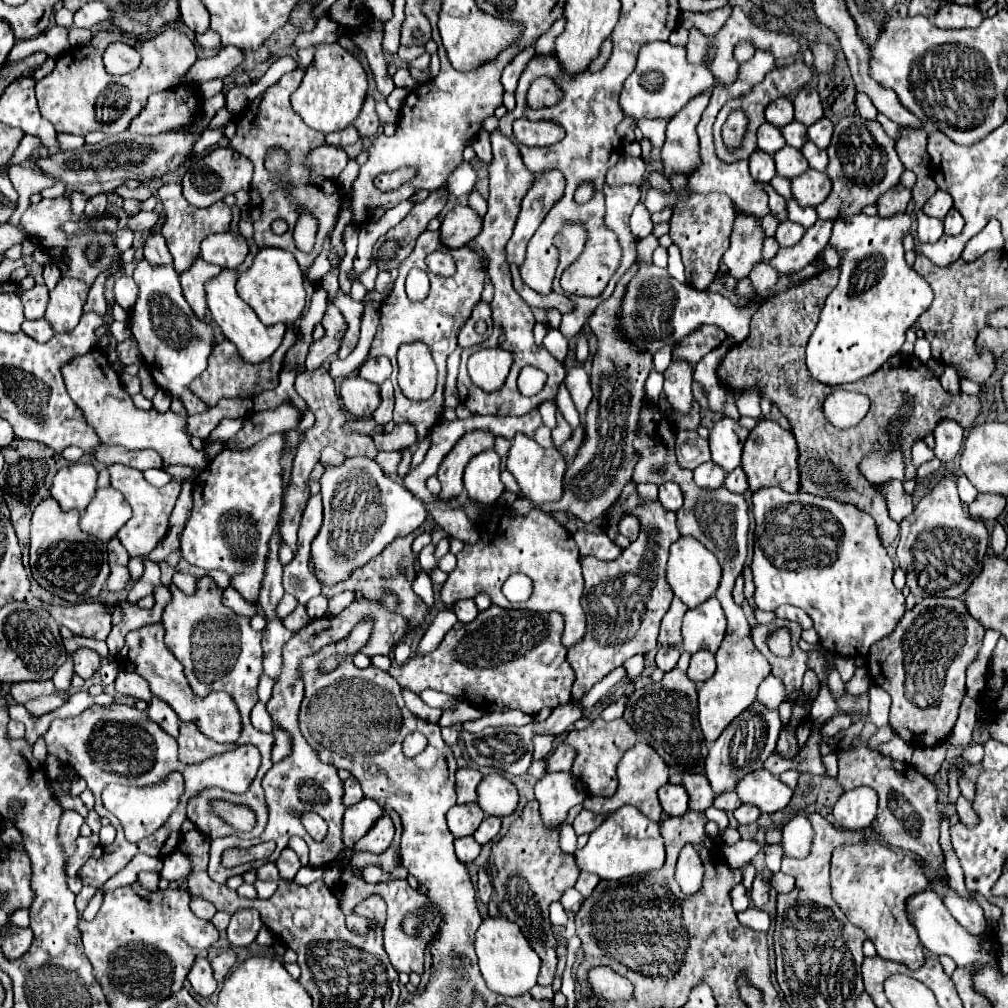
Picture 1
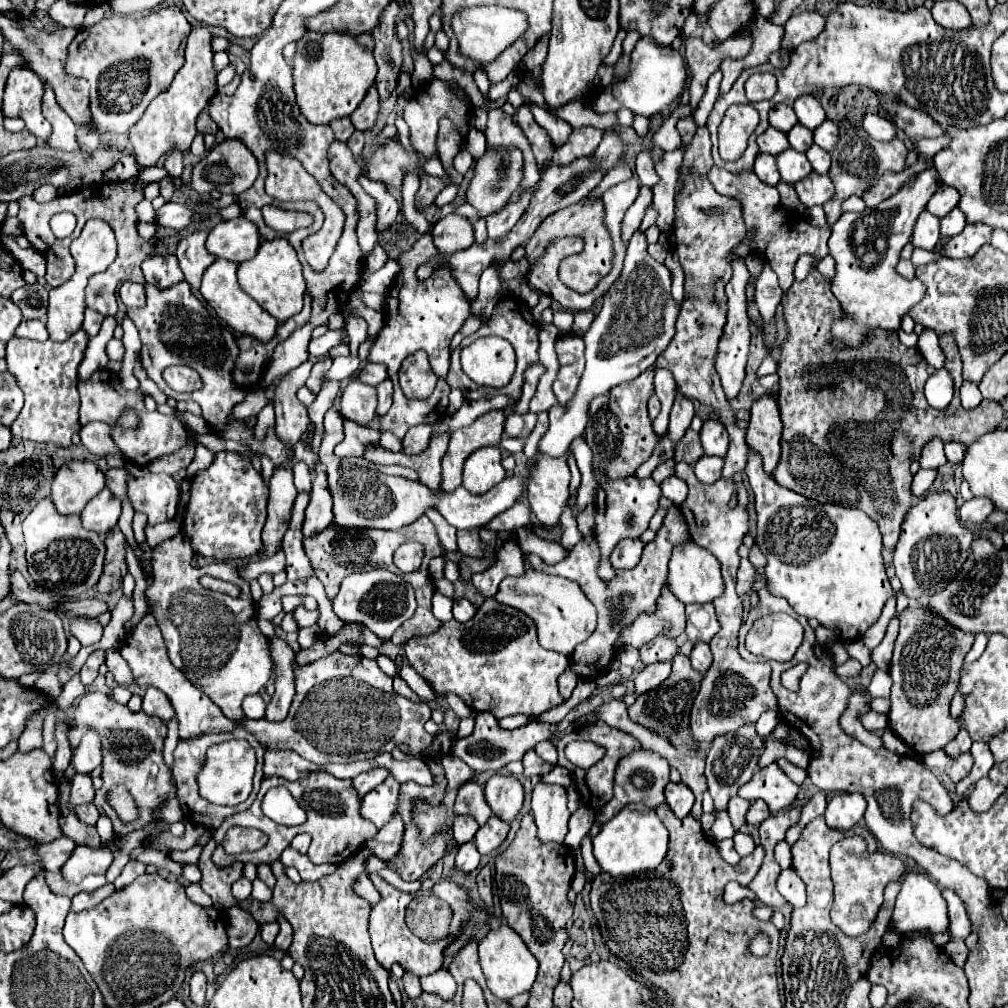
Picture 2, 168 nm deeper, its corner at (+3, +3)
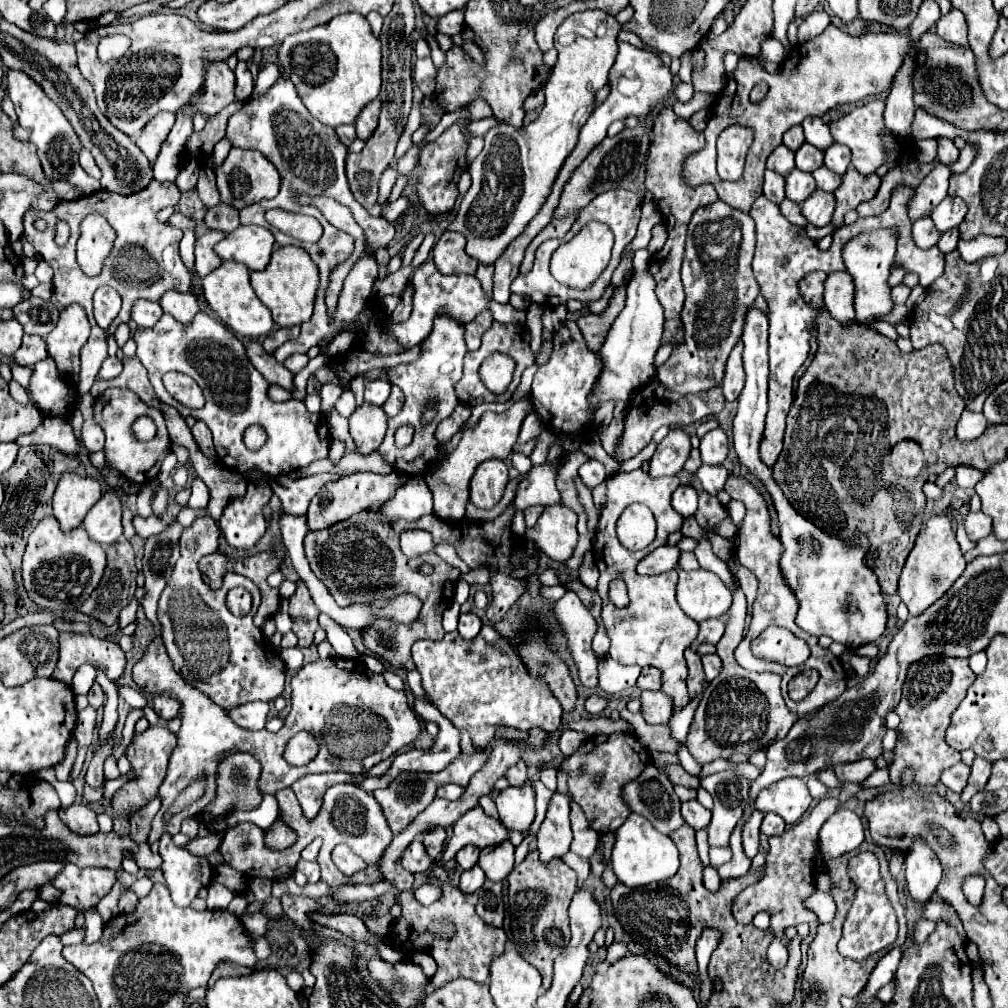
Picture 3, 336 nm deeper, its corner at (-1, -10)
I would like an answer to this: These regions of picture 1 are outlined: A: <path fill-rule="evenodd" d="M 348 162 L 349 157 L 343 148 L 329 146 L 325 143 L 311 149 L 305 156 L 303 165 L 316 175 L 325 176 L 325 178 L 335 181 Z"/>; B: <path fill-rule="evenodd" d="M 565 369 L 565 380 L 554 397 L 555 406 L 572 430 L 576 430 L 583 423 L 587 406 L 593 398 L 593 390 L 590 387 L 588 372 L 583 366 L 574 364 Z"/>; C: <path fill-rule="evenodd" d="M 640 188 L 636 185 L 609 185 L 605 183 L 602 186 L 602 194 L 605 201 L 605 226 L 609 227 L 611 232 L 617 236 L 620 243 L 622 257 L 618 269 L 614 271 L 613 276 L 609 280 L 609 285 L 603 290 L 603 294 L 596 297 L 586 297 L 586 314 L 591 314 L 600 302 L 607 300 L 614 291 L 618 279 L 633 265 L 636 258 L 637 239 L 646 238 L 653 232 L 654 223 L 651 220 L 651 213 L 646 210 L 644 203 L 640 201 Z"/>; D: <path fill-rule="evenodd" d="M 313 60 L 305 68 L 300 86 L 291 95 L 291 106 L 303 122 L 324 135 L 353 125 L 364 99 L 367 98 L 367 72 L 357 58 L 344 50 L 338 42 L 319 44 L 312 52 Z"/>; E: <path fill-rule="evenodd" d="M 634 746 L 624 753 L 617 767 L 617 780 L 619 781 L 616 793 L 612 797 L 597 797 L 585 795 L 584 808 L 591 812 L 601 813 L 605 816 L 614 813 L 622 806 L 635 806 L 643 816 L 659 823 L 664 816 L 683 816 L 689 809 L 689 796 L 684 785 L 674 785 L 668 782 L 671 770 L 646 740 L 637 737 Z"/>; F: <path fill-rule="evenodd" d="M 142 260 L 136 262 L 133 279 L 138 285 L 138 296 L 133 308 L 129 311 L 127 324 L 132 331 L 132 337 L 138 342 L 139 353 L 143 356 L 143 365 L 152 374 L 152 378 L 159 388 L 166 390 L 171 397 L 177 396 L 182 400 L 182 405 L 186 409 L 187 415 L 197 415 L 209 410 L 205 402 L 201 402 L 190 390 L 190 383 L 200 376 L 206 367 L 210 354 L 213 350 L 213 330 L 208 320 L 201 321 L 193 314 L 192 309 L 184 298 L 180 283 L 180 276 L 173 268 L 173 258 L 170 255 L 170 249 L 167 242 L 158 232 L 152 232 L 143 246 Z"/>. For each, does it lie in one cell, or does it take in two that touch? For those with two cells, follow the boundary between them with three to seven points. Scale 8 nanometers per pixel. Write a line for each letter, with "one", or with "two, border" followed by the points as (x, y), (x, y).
A: one
B: two, border (563, 381), (574, 406), (582, 418)
C: two, border (639, 200), (633, 206), (628, 219), (630, 231), (637, 238)
D: one
E: two, border (668, 783), (662, 785), (656, 791), (657, 800), (664, 815)
F: two, border (145, 257), (151, 264), (172, 265)

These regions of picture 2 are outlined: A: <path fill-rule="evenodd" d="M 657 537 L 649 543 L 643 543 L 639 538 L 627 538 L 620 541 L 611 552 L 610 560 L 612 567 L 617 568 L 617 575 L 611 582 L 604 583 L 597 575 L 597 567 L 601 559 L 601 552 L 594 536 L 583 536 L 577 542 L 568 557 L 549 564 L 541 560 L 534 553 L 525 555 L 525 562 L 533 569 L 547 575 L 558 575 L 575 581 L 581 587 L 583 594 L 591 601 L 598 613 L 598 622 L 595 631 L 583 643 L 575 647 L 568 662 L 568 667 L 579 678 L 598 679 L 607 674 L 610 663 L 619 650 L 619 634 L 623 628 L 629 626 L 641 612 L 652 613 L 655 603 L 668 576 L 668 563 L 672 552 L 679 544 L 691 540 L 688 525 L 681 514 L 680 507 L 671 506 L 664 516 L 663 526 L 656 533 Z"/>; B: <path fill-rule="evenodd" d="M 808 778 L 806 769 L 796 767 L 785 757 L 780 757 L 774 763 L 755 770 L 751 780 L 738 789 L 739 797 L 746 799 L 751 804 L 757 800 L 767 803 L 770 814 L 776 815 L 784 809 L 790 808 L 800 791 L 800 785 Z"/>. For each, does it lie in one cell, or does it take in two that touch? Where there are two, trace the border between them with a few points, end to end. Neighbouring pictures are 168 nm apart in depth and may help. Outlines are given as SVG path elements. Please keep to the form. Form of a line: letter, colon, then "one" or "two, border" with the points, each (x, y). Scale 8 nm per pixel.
A: two, border (645, 543), (636, 565), (631, 568), (617, 570)
B: two, border (774, 763), (787, 775), (799, 785)

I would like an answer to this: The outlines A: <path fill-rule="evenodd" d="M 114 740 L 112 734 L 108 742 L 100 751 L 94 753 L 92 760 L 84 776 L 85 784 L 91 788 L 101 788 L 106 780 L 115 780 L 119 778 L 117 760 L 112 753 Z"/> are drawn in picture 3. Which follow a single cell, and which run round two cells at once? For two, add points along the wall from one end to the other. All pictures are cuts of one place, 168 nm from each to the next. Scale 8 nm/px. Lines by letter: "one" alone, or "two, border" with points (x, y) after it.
A: two, border (111, 752), (102, 764), (103, 776), (106, 779)

